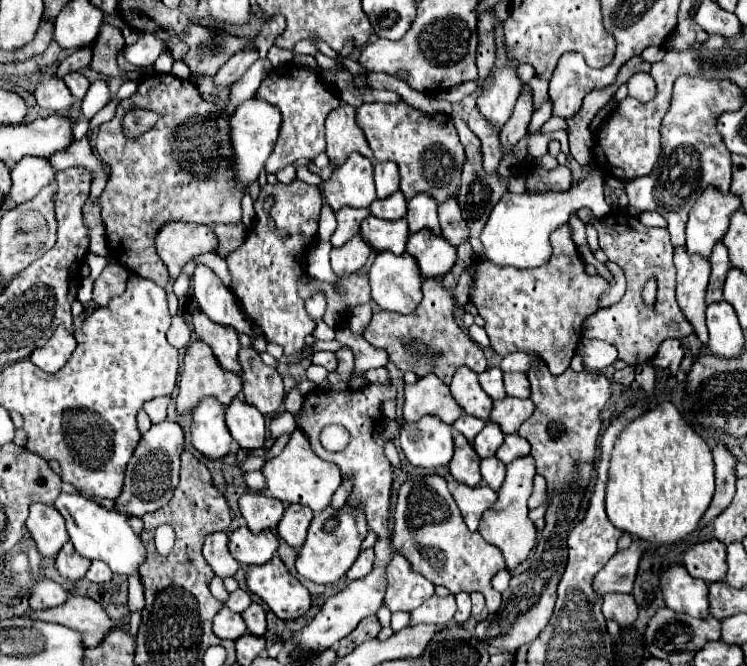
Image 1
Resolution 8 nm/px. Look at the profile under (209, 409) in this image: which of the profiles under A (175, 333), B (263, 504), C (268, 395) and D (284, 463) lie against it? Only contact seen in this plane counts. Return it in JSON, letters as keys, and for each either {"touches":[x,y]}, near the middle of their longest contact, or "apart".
{"A":"apart","B":"apart","C":"apart","D":"apart"}

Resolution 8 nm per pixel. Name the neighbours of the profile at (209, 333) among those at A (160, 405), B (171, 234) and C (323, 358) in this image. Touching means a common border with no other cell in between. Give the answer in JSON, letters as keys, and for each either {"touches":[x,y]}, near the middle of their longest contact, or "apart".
{"A":"apart","B":"apart","C":"apart"}

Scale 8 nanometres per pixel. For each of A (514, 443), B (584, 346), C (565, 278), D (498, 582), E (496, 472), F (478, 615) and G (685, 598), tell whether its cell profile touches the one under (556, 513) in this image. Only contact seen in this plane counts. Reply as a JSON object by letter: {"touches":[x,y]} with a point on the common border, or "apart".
{"A":{"touches":[526,440]},"B":{"touches":[592,371]},"C":{"touches":[548,365]},"D":{"touches":[507,586]},"E":"apart","F":{"touches":[481,620]},"G":"apart"}

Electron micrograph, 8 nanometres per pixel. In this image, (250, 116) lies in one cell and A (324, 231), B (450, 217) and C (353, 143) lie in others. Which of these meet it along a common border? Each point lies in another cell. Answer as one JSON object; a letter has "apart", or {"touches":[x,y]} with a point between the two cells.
{"A":"apart","B":"apart","C":"apart"}

